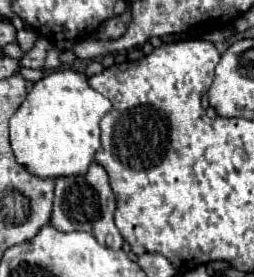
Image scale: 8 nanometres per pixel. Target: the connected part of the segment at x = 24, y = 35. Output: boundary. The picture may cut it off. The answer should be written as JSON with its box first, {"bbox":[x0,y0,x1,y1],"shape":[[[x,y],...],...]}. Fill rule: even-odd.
{"bbox":[17,28,39,52],"shape":[[[21,28],[21,30],[17,30],[17,42],[19,42],[19,46],[21,46],[23,52],[29,52],[29,50],[35,46],[37,38],[39,38],[37,32],[33,32],[31,28]]]}

